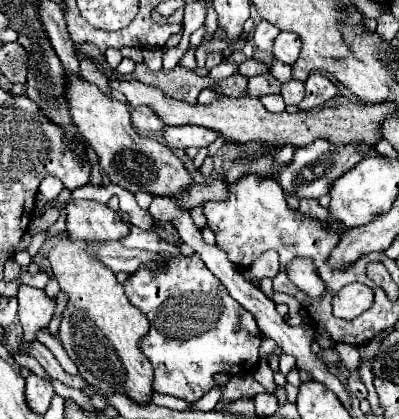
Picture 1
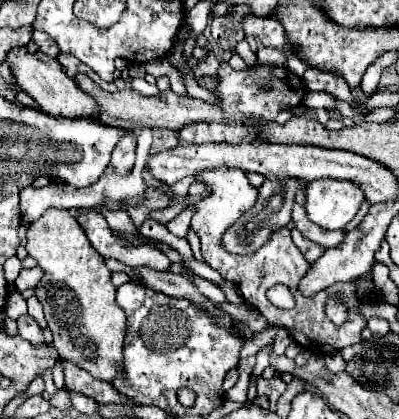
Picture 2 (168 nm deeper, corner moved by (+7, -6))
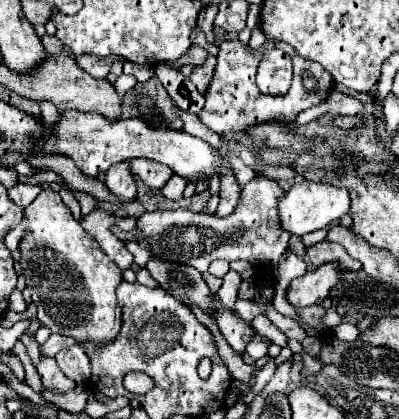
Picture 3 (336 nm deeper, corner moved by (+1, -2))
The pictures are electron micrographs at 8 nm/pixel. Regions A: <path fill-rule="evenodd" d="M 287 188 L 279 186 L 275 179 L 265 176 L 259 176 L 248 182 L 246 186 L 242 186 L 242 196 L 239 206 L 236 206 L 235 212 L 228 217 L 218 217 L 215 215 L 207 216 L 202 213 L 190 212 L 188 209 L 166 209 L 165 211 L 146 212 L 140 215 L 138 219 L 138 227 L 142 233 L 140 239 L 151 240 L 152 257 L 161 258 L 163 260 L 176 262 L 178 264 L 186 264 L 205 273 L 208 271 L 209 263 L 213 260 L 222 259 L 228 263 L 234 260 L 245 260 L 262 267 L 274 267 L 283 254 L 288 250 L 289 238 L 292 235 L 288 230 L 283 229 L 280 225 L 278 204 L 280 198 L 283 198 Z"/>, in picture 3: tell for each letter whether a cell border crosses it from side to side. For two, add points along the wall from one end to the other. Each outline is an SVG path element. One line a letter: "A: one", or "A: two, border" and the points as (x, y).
A: one

